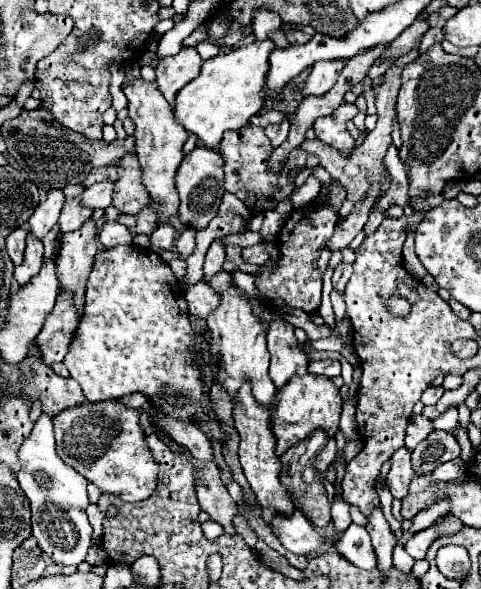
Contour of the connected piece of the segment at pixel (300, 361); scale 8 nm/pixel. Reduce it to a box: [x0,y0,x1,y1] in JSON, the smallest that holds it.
[268,318,308,388]

